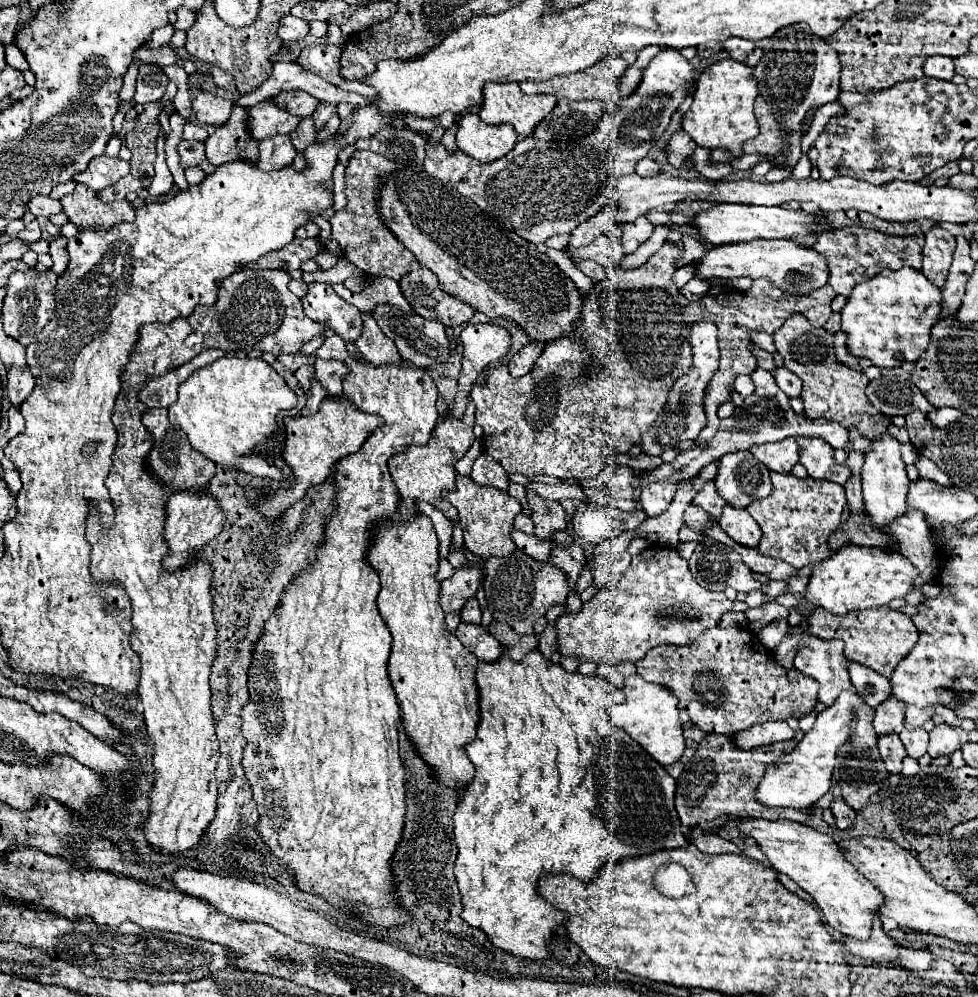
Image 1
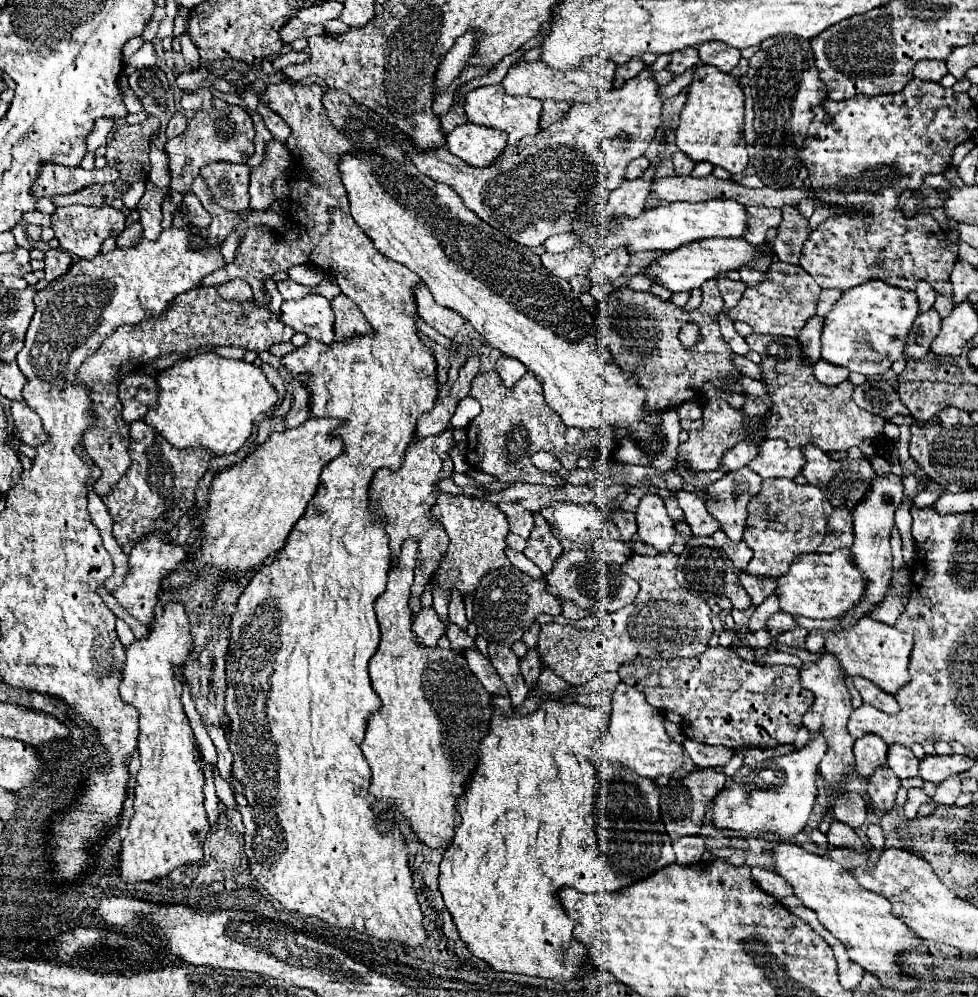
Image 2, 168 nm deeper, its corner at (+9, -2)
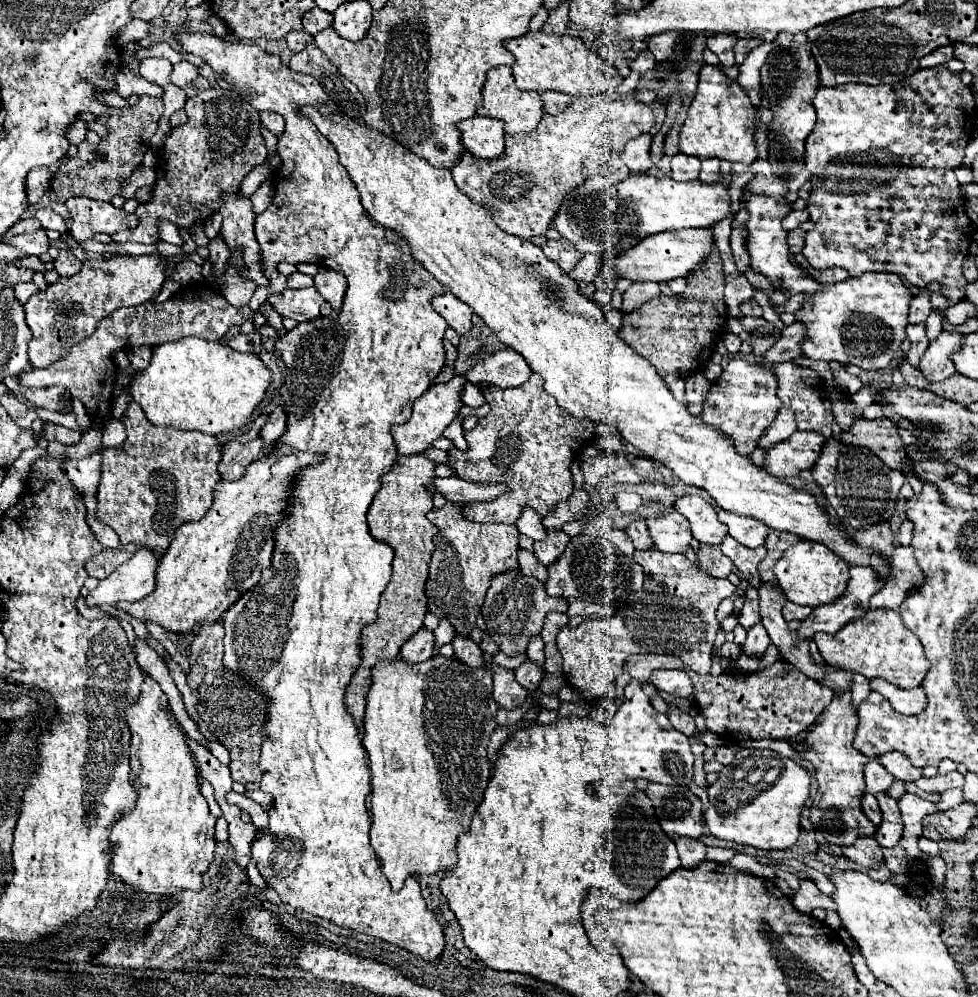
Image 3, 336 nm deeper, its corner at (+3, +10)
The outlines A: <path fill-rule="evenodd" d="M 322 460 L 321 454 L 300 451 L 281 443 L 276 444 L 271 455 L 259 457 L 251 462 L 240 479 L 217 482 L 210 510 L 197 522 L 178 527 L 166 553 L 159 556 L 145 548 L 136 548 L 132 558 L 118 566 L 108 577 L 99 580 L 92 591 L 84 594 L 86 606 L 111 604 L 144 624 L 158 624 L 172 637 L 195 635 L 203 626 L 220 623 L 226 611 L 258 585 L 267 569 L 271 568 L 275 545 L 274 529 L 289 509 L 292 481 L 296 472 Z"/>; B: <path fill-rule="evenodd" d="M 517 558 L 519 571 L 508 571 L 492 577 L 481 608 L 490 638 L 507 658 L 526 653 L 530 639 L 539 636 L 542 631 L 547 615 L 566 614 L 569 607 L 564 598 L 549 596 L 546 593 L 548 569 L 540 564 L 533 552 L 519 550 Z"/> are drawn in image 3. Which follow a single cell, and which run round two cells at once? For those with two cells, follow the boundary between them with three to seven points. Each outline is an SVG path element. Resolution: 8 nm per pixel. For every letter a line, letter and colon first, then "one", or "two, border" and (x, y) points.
A: two, border (160, 556), (155, 568), (154, 589), (141, 599), (133, 601), (123, 600), (113, 605)
B: two, border (519, 571), (536, 577), (544, 583)

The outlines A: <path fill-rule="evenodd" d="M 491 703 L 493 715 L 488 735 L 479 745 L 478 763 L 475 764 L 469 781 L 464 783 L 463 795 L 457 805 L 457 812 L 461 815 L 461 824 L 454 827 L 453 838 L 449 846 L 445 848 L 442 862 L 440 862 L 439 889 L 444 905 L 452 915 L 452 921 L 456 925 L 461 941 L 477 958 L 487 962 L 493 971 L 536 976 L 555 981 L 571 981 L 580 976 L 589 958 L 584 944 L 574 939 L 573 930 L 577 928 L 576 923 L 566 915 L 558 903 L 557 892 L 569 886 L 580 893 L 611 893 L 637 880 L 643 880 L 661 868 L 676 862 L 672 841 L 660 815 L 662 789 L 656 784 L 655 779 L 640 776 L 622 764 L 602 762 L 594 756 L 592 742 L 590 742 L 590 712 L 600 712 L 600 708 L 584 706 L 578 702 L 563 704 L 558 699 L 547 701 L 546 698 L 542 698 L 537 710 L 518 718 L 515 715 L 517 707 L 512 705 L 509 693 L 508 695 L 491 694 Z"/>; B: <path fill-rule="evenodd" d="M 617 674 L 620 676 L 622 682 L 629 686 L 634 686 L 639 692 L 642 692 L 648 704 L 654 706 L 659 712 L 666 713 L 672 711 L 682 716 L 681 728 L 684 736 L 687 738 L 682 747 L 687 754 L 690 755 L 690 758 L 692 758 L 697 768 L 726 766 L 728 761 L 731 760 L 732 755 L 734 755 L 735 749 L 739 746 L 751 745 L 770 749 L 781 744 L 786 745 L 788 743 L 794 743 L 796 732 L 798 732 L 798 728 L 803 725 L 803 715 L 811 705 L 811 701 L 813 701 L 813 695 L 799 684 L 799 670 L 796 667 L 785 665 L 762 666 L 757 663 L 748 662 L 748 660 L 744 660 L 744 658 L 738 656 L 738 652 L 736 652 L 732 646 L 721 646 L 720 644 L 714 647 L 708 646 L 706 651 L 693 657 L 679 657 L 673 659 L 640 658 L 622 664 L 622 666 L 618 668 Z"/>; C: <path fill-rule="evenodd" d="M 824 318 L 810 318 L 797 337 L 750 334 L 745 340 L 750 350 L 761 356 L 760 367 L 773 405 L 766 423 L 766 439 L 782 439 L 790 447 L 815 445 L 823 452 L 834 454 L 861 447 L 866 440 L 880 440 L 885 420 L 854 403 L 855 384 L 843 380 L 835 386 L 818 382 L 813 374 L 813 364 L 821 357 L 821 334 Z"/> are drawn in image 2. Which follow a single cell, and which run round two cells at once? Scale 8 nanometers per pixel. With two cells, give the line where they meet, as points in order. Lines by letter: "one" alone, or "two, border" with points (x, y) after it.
A: one
B: two, border (687, 739), (705, 744), (720, 744), (734, 749)
C: two, border (797, 337), (804, 349), (805, 358), (812, 365)

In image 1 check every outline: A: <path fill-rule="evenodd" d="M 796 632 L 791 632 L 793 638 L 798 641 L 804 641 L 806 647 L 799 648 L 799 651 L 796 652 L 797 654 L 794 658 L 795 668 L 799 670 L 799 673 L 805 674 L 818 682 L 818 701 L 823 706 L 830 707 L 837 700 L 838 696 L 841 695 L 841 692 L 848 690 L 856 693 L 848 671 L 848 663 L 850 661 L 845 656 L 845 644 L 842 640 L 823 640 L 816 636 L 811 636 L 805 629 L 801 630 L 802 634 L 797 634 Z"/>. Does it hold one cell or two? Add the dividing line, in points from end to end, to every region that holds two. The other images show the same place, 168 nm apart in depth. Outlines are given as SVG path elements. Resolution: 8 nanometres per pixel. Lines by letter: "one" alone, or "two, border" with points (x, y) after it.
A: one

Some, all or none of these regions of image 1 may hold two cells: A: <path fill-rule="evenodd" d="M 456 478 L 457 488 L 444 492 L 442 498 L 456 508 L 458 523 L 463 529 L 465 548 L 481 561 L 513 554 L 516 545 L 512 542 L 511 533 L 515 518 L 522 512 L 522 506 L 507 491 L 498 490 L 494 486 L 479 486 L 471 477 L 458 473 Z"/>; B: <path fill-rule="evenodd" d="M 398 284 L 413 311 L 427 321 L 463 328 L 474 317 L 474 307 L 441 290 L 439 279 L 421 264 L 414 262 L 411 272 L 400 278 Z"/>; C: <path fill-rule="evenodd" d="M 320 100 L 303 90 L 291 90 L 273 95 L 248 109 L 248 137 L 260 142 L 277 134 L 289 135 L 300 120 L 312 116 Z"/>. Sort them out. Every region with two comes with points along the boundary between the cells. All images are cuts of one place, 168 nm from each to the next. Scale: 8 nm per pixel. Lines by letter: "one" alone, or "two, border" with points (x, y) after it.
A: one
B: one
C: two, border (269, 100), (285, 109), (300, 119)

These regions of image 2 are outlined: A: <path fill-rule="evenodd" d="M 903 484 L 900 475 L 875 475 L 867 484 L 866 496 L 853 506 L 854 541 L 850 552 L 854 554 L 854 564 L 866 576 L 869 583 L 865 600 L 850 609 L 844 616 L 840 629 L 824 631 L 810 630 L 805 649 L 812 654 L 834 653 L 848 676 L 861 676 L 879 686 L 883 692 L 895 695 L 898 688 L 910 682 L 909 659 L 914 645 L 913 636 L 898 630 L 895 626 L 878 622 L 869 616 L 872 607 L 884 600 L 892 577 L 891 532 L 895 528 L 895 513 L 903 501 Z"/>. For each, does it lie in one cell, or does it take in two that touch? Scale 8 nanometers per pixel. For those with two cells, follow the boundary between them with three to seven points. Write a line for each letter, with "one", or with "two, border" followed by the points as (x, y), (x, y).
A: two, border (868, 614), (862, 615), (851, 625), (840, 628)

